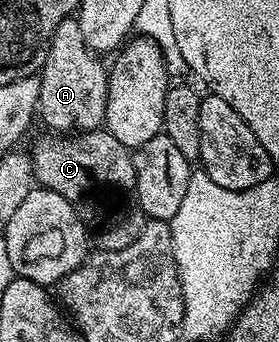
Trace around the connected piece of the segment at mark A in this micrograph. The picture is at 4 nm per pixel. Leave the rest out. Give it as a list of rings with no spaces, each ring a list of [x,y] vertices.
[[[69,17],[54,29],[48,56],[38,72],[40,81],[39,118],[52,133],[95,131],[103,124],[108,100],[109,68],[99,63],[97,56],[82,37],[80,20]]]

